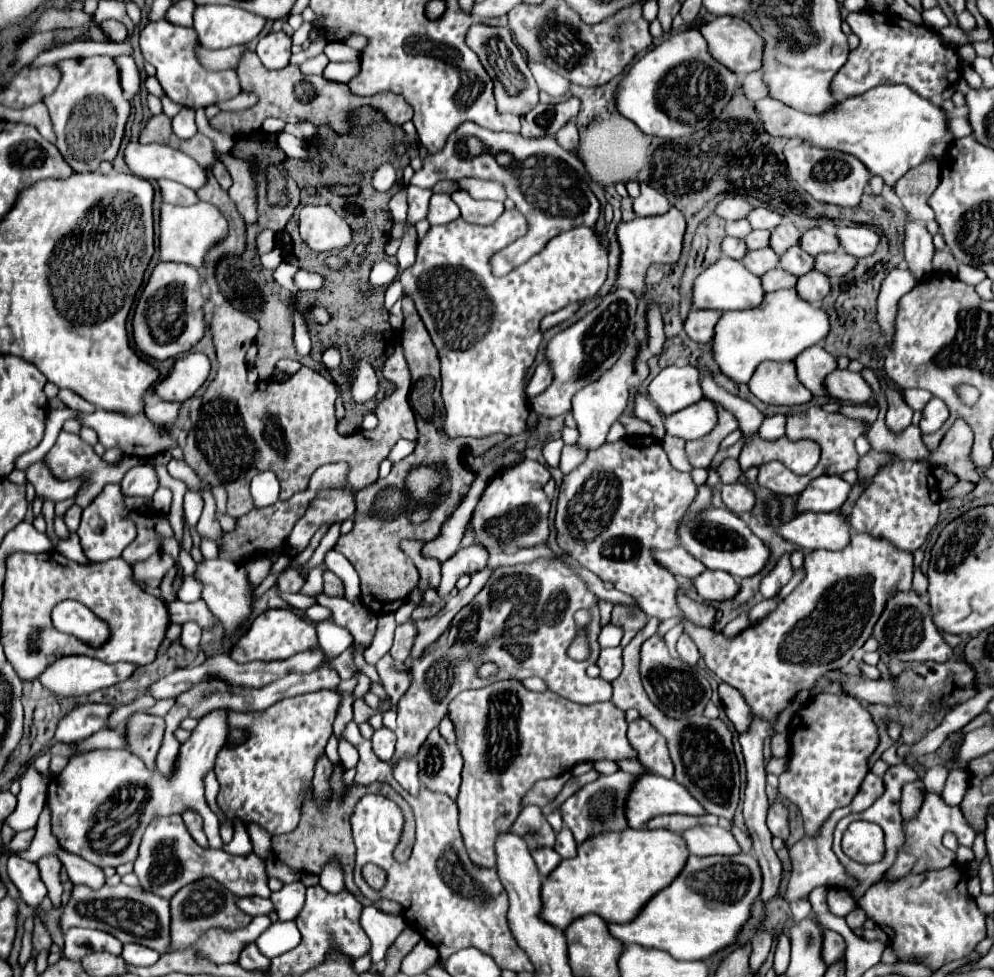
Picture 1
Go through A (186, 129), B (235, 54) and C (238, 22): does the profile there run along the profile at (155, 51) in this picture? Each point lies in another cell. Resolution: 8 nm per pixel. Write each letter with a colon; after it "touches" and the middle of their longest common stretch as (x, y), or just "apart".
A: touches (188, 107)
B: touches (205, 67)
C: touches (196, 34)

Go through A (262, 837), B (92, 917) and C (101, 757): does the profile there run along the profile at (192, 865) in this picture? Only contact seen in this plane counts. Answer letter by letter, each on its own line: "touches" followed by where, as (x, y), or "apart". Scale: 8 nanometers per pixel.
A: touches (258, 856)
B: touches (153, 892)
C: touches (147, 826)

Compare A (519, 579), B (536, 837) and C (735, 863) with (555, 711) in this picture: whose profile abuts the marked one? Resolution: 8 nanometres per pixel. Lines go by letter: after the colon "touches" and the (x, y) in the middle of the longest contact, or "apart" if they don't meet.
A: touches (479, 688)
B: touches (516, 818)
C: apart

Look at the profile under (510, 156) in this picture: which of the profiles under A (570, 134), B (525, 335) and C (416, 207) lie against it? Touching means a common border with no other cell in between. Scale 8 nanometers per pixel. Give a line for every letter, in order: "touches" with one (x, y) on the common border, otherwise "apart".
A: touches (561, 146)
B: touches (520, 237)
C: touches (420, 186)

